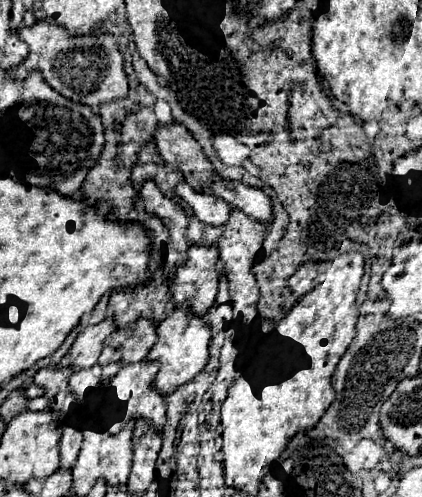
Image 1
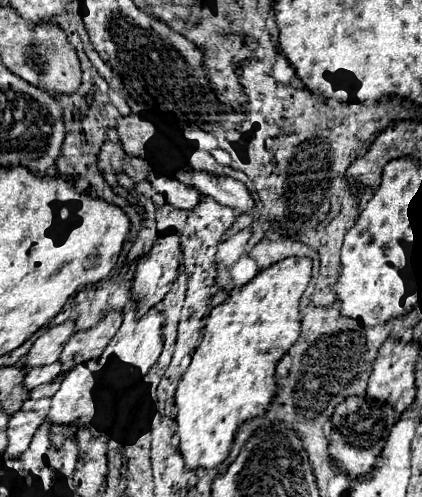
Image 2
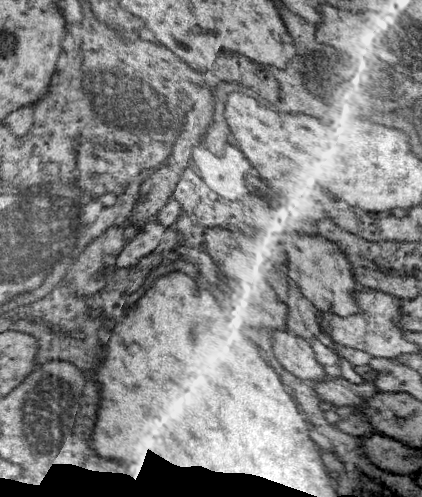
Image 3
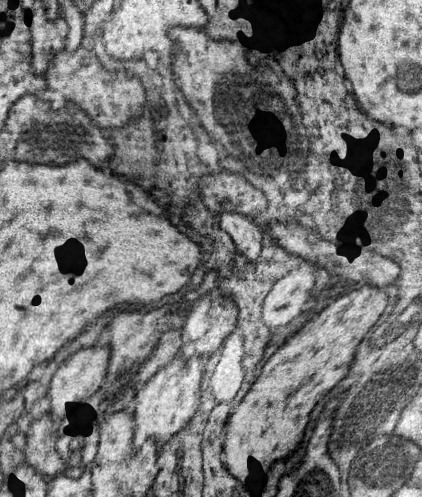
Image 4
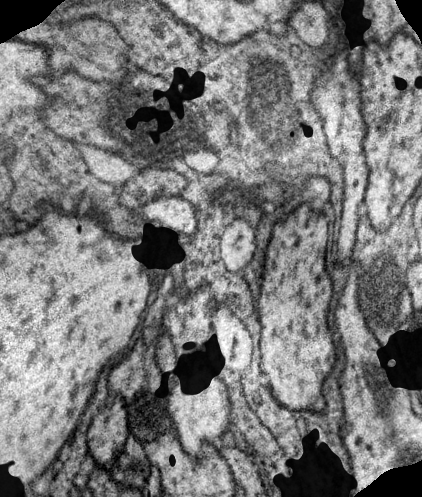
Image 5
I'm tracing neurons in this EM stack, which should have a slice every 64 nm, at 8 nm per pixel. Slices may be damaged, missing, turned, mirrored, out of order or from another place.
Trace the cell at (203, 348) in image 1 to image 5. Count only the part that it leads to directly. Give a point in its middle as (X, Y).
(199, 405)

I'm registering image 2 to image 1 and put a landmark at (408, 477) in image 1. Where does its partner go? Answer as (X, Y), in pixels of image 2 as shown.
(365, 496)

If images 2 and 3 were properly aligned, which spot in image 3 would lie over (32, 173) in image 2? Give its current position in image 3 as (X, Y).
(112, 374)

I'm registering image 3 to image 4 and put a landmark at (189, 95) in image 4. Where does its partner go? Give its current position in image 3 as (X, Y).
(9, 297)

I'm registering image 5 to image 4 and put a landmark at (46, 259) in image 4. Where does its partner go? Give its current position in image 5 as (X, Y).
(37, 351)

